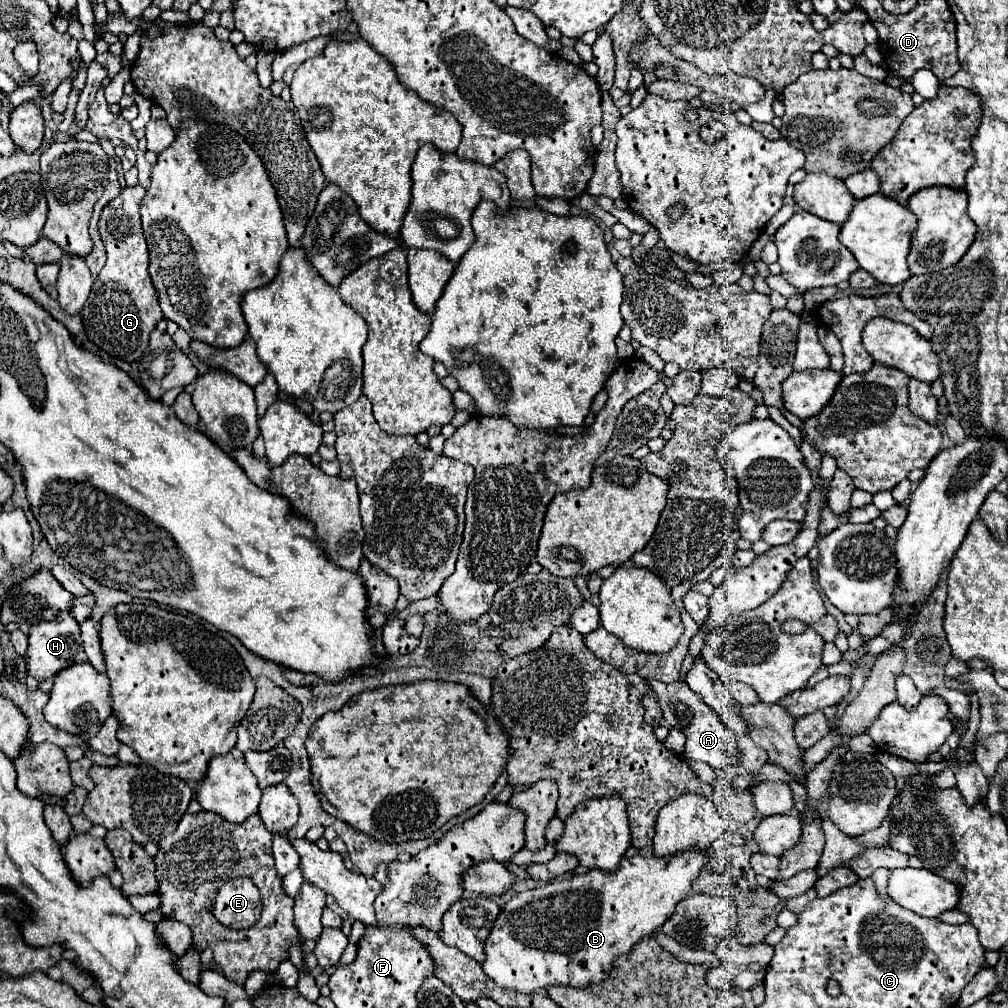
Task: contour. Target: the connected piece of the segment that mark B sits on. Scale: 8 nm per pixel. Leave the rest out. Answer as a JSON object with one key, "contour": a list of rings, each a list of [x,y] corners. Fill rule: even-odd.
{"contour":[[[687,849],[675,857],[623,857],[617,871],[591,869],[583,875],[569,875],[563,881],[553,881],[515,895],[501,909],[485,941],[483,971],[499,987],[521,993],[535,993],[549,985],[585,987],[589,983],[603,981],[611,971],[611,961],[615,957],[629,953],[641,937],[657,931],[673,915],[675,905],[687,897],[691,883],[699,877],[703,865],[709,861],[709,855],[711,851]]]}

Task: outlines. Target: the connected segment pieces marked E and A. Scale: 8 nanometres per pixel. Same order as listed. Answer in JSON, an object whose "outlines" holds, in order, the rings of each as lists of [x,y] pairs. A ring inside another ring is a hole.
{"outlines":[[[[237,877],[223,885],[215,901],[211,903],[211,913],[221,925],[229,929],[249,929],[263,909],[259,889],[249,877]]],[[[647,681],[649,689],[657,695],[659,707],[663,711],[663,719],[669,727],[679,729],[685,735],[685,757],[703,761],[711,765],[713,769],[725,767],[725,765],[737,765],[739,755],[735,749],[735,737],[731,731],[715,717],[715,713],[707,707],[707,703],[689,689],[685,681],[673,681],[673,683],[663,683],[663,681]]]]}

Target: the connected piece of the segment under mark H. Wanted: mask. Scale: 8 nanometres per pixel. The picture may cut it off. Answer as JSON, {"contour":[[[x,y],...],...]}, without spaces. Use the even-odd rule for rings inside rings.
{"contour":[[[59,613],[55,621],[41,621],[29,631],[29,649],[27,649],[27,667],[29,673],[37,681],[45,681],[49,677],[55,677],[61,669],[85,663],[87,655],[83,653],[81,635],[79,635],[79,623],[71,617],[71,613]]]}

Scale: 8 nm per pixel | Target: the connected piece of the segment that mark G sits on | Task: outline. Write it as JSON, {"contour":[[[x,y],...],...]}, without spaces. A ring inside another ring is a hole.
{"contour":[[[141,185],[123,187],[121,193],[105,205],[99,219],[99,233],[107,249],[107,261],[95,279],[85,307],[81,309],[83,329],[89,341],[101,351],[107,351],[107,355],[127,363],[133,363],[143,355],[151,331],[161,319],[165,319],[147,271],[149,253],[139,215],[139,203],[143,197],[145,189]]]}

